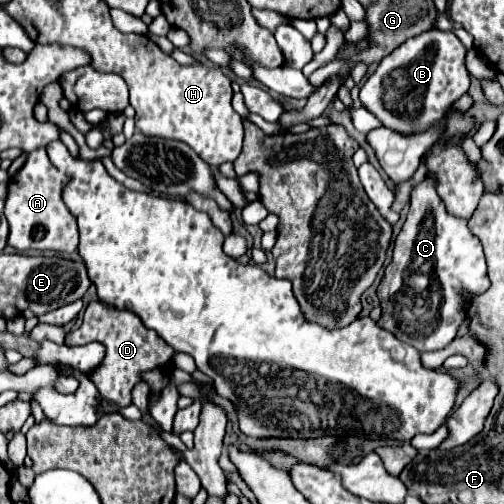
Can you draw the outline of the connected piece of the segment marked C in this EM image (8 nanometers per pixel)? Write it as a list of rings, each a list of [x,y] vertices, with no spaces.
[[[425,179],[411,193],[411,209],[407,219],[395,239],[393,261],[385,269],[385,275],[379,283],[377,297],[381,301],[381,317],[377,321],[379,327],[393,333],[403,343],[415,347],[417,351],[437,351],[451,343],[457,335],[459,325],[467,319],[467,309],[473,297],[481,295],[489,287],[487,265],[481,249],[481,241],[467,229],[467,221],[459,217],[451,217],[441,203],[433,179]]]

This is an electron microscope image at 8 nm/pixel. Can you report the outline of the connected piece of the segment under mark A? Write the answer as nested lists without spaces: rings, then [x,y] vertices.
[[[45,149],[29,153],[21,171],[9,181],[9,195],[5,203],[5,217],[9,221],[9,245],[17,251],[63,251],[73,253],[79,243],[79,231],[73,215],[61,199],[63,175],[53,167]]]

